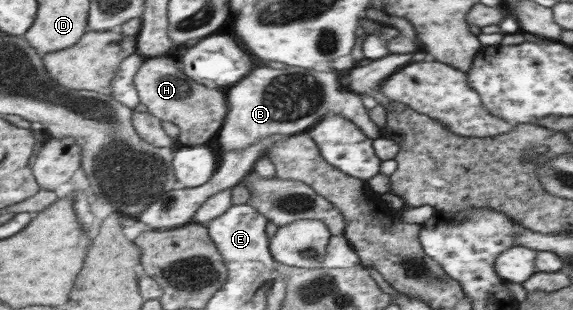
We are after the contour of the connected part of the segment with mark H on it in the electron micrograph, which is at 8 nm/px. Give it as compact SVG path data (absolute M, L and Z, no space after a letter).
M162 56L162 58L146 58L135 81L141 102L149 106L150 112L159 117L161 121L172 121L180 126L182 134L178 140L182 140L188 146L206 144L208 140L216 140L216 136L220 136L220 128L223 128L222 124L226 122L228 88L204 88L204 84L196 84L196 80L188 80L188 76L188 72L184 70L184 64L180 64L176 56Z

